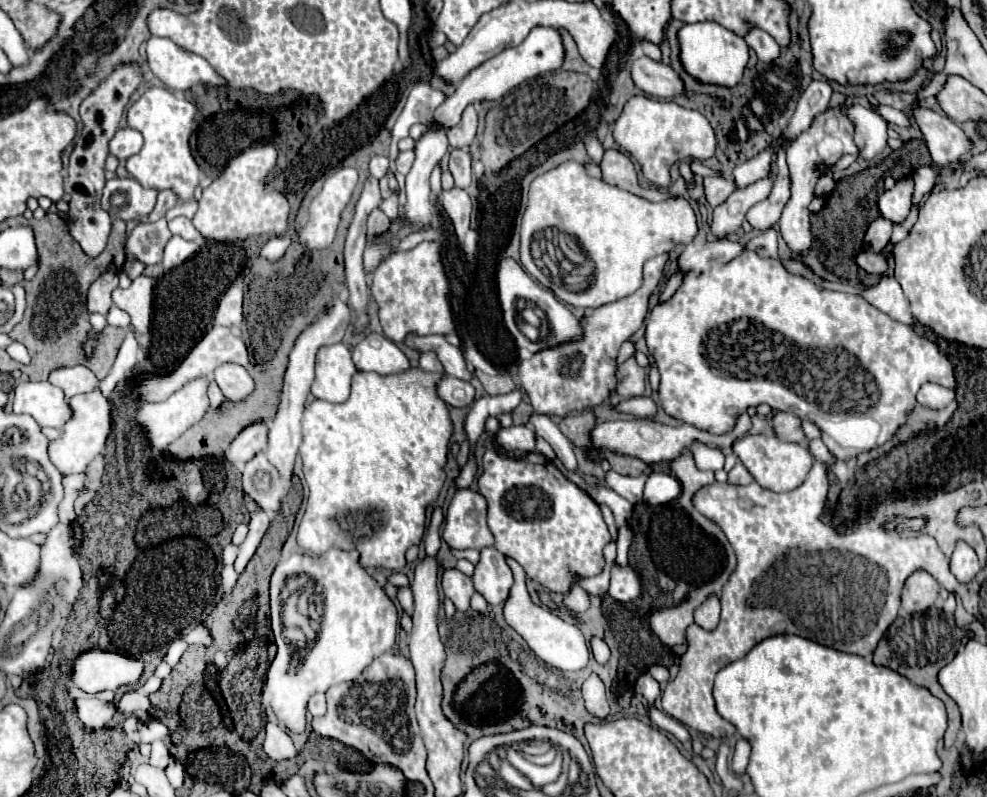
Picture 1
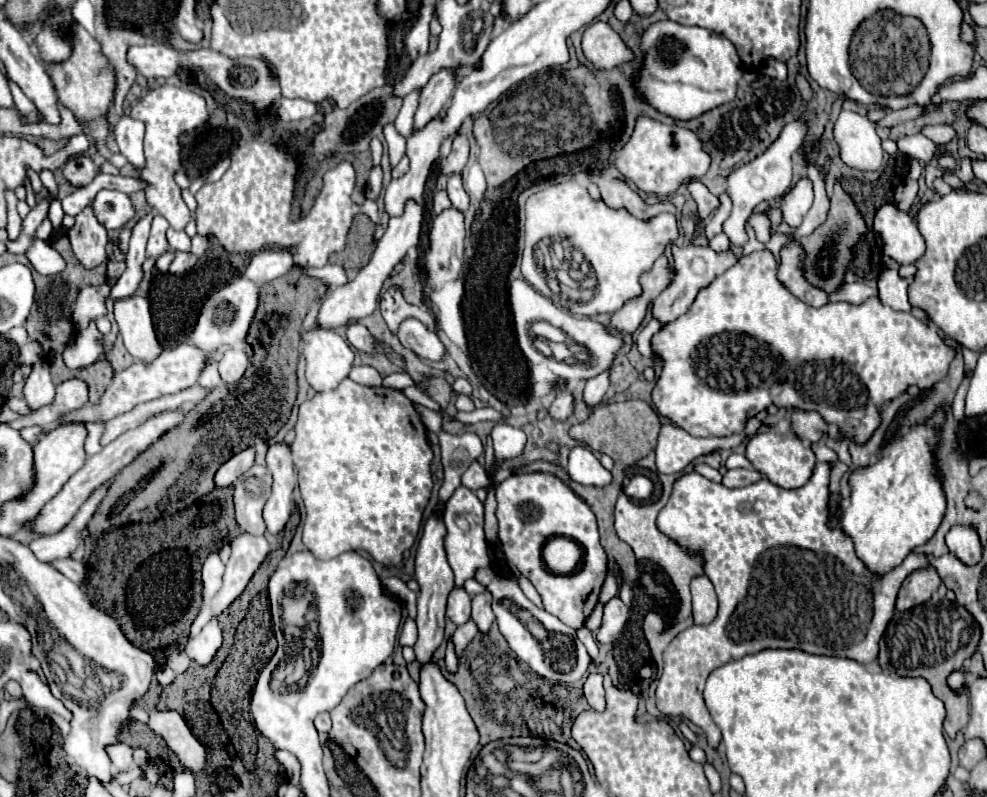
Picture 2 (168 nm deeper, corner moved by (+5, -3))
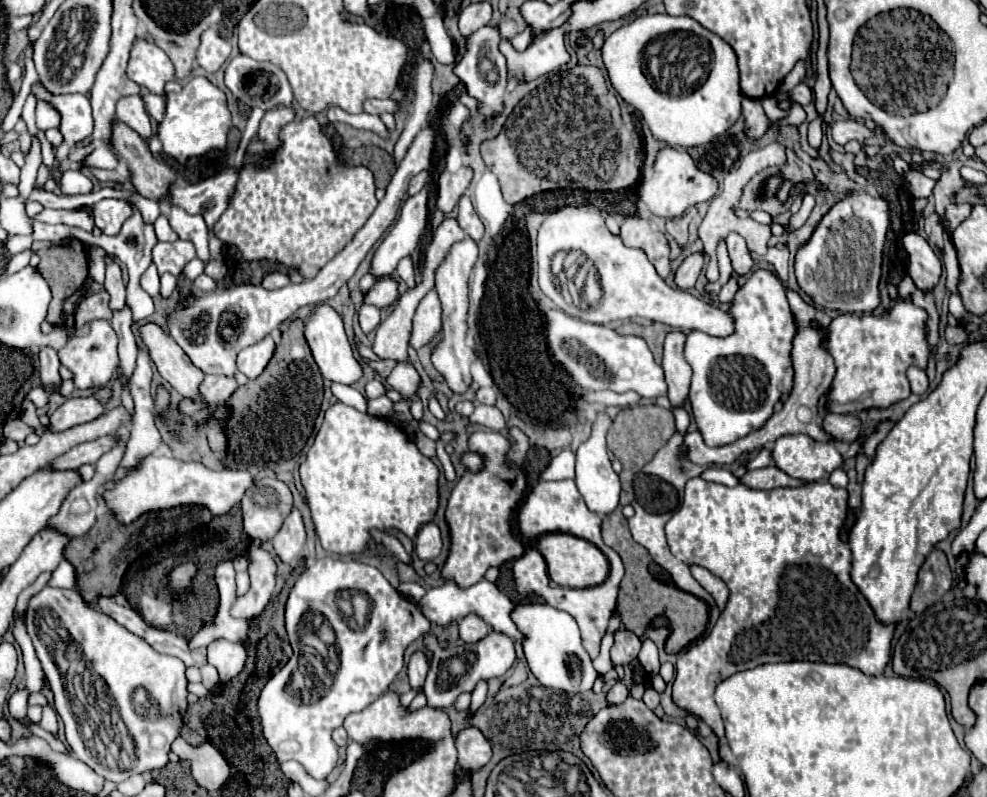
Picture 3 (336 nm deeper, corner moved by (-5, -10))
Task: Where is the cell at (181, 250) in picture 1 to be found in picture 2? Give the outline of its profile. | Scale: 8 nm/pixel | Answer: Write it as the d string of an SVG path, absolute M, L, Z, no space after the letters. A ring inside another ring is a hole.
M176 252L176 258L174 258L172 266L170 266L170 272L172 274L184 274L196 264L196 260L198 258L194 254L190 254L190 252Z

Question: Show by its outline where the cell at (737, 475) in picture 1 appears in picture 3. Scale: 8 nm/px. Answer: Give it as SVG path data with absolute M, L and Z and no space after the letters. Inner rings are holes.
M768 465L764 469L748 471L744 477L740 477L740 483L744 487L750 487L750 489L776 489L776 487L798 487L798 485L804 485L804 481L788 477L776 465Z

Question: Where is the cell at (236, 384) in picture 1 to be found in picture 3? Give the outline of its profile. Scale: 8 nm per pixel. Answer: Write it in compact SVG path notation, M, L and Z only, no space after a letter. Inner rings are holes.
M266 337L260 343L240 351L238 353L238 371L244 373L248 379L256 379L268 365L268 361L274 353L274 345L276 345L274 339Z

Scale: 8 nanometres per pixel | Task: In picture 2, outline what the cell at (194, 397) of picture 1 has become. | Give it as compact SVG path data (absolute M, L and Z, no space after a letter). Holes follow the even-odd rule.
M170 410L164 412L160 416L150 418L148 422L144 422L142 426L138 426L136 430L128 430L124 436L118 436L114 442L106 444L98 454L90 456L86 460L86 464L64 484L64 488L40 510L40 514L34 518L30 532L38 534L38 536L52 536L58 534L70 520L72 516L78 512L78 508L86 502L86 498L106 480L114 478L126 464L130 464L140 452L144 452L144 448L148 448L152 442L156 442L164 432L168 432L168 428L174 428L176 424L180 424L180 420L184 420L184 412L186 410Z

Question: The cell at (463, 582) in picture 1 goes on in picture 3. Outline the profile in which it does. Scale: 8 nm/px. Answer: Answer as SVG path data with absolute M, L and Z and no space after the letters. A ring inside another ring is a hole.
M466 615L466 619L462 619L458 627L460 627L460 639L466 643L476 643L490 631L490 625L484 619L478 619L478 615Z

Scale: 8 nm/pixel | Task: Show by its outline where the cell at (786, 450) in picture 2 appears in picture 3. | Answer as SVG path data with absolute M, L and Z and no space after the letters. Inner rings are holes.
M786 435L778 439L772 447L772 461L778 469L782 469L786 475L794 479L802 479L806 483L814 483L820 479L828 479L830 473L838 467L842 467L842 455L834 443L820 443L808 435Z

